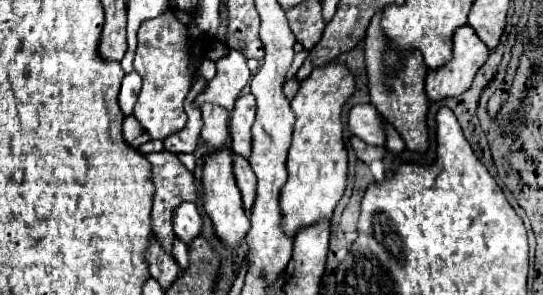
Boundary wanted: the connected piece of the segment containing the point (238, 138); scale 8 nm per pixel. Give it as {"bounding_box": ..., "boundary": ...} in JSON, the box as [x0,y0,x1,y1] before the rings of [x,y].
{"bounding_box":[230,94,256,158],"boundary":[[[244,94],[236,100],[236,106],[230,116],[230,138],[232,138],[232,152],[244,158],[250,156],[250,128],[254,122],[256,102],[252,94]]]}

